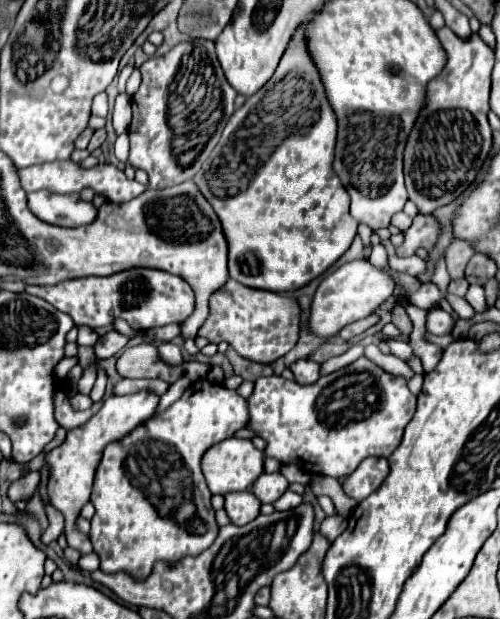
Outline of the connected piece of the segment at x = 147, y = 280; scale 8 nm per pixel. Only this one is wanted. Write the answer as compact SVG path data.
M134 267L108 277L80 277L42 287L30 285L26 287L26 293L46 299L56 309L68 313L76 325L90 325L94 329L102 327L104 301L110 303L110 313L114 319L124 319L132 329L142 331L148 331L152 327L164 327L170 323L182 323L194 311L192 287L182 277L146 267Z

